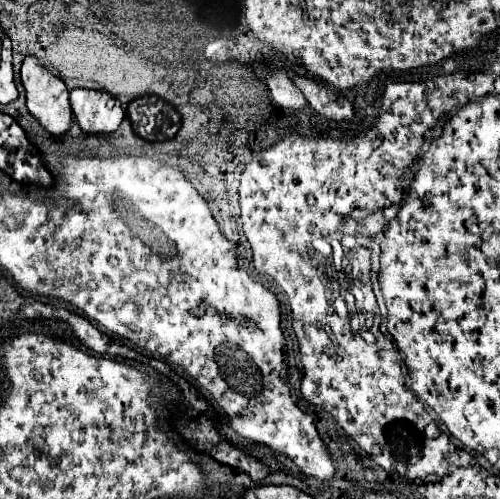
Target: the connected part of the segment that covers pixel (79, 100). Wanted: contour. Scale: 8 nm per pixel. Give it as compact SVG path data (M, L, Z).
M71 90L71 108L85 134L111 134L119 128L125 112L117 98L97 90Z

